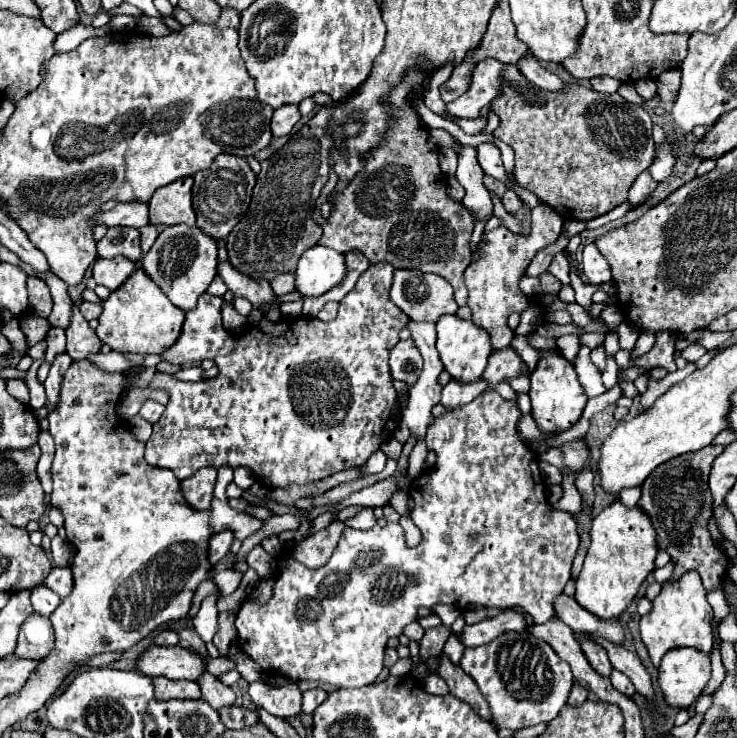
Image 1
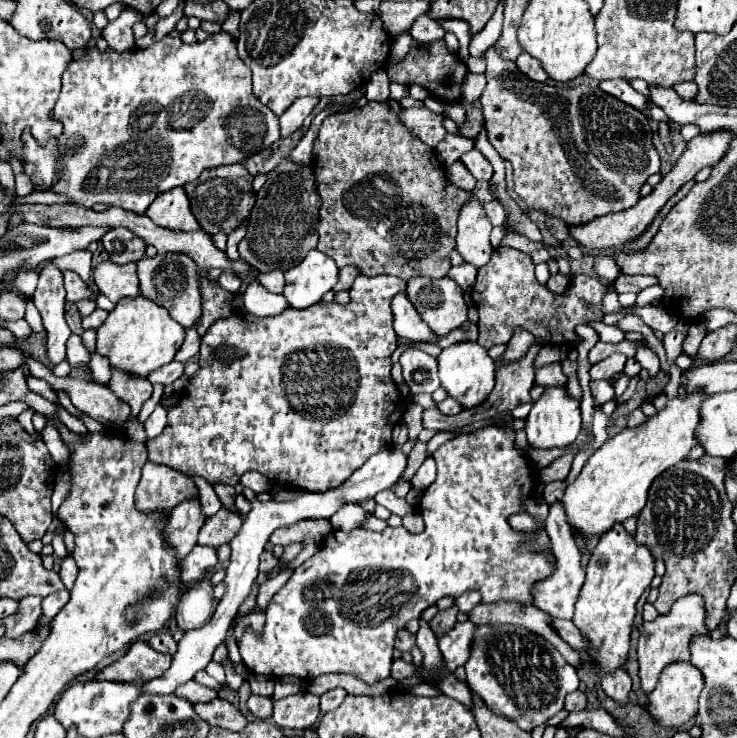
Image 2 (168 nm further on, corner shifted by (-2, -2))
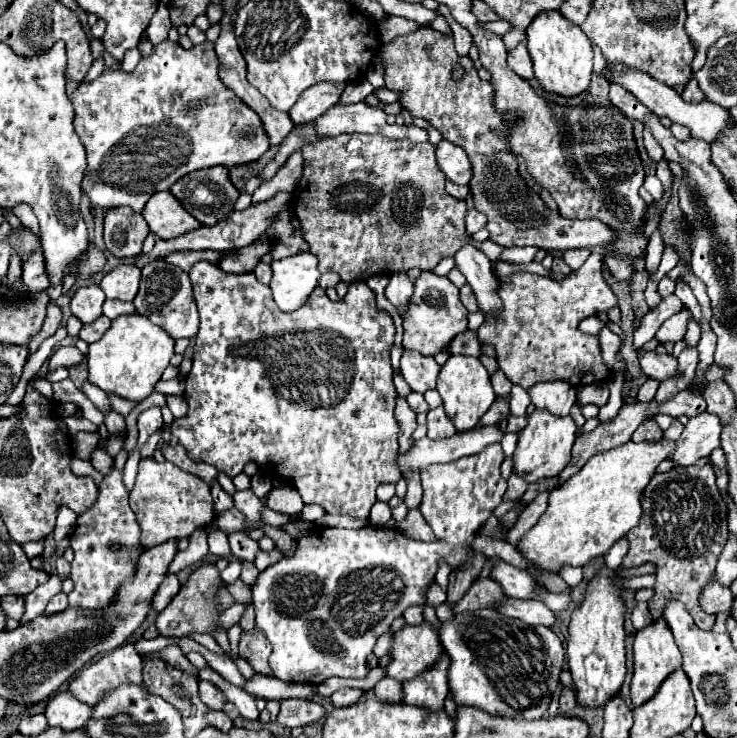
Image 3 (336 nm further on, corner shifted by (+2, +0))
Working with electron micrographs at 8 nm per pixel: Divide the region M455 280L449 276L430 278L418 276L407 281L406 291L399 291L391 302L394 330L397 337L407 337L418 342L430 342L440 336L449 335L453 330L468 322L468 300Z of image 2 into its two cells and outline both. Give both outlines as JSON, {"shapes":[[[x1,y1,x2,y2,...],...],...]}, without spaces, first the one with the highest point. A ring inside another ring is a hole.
{"shapes":[[[418,276,410,278,407,281,406,288,407,297,413,302,420,318,423,319,426,326,437,335,437,337,449,335,453,330,465,325,468,322,468,300,465,303,463,298,466,298,461,286,449,276,443,278,430,278,427,276]],[[406,291,395,294,391,302,391,311,397,337,407,337,411,341,426,343,438,338,420,318,419,312,407,297]]]}

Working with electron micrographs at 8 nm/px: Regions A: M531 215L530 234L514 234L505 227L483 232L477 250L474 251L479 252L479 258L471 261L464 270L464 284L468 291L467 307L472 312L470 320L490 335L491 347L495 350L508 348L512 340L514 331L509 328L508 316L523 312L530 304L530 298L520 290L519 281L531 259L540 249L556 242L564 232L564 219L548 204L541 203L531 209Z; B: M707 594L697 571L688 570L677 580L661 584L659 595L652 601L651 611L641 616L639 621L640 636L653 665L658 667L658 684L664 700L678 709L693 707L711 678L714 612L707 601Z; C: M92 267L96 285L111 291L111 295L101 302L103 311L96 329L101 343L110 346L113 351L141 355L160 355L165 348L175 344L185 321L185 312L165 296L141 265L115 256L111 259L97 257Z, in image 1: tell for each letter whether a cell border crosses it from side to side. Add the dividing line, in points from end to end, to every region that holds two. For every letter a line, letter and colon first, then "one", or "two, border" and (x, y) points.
A: one
B: two, border (709, 653), (691, 646), (671, 648), (662, 656), (658, 667)
C: two, border (136, 263), (135, 269), (128, 277), (116, 290), (111, 291)

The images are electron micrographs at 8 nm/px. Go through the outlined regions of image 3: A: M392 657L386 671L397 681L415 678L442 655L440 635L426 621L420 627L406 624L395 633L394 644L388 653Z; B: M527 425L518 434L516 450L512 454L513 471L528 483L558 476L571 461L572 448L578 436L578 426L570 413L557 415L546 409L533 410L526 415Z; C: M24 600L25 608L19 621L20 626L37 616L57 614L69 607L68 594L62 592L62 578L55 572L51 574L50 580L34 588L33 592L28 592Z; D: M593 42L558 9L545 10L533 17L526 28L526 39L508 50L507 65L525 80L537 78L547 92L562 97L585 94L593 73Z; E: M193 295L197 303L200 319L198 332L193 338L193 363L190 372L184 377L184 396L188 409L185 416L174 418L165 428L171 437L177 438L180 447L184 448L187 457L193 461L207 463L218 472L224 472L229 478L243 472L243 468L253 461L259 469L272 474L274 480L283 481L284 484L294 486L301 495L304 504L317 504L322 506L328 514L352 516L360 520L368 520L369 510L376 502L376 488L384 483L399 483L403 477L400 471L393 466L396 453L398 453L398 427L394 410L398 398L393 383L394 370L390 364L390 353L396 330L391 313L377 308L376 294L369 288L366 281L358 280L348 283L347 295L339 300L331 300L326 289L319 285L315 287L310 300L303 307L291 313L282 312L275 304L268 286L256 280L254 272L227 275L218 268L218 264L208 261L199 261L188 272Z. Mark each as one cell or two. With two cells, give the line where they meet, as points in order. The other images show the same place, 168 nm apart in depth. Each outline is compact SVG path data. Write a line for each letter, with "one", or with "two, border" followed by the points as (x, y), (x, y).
A: one
B: one
C: two, border (61, 592), (55, 593), (47, 601), (43, 608), (44, 614)
D: two, border (525, 40), (530, 58), (534, 76)
E: one

